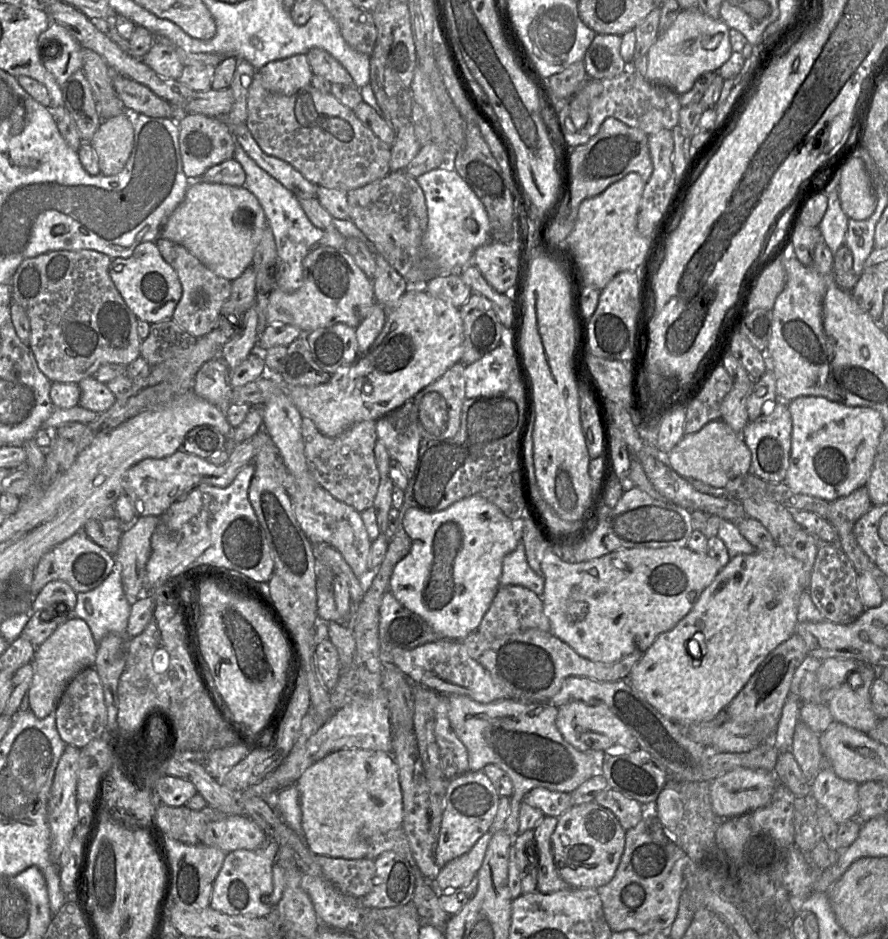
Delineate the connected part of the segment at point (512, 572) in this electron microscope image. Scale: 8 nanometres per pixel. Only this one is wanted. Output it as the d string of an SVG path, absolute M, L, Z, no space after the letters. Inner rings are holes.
M523 542L504 557L500 586L520 585L540 598L544 590L544 577L536 574L527 563Z

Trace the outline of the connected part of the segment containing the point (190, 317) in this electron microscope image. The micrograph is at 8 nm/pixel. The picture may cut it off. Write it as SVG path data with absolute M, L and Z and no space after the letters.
M160 237L155 243L163 259L176 271L182 286L182 296L172 320L196 338L205 336L215 326L218 314L230 296L231 281L213 273L183 246Z

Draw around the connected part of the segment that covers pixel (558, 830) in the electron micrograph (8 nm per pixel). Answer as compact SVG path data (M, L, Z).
M595 801L573 805L558 817L551 849L560 877L572 888L597 889L615 875L625 848L626 830L617 817Z

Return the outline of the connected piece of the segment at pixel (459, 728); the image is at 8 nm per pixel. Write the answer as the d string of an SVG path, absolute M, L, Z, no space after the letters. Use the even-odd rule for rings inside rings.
M449 695L448 718L451 728L466 747L470 771L482 771L487 764L495 764L511 779L513 793L510 796L509 814L504 831L516 836L519 828L519 812L523 796L534 788L571 793L594 775L602 774L604 751L579 751L569 744L556 726L558 707L550 702L523 703L512 699L500 699L483 704L464 695Z

